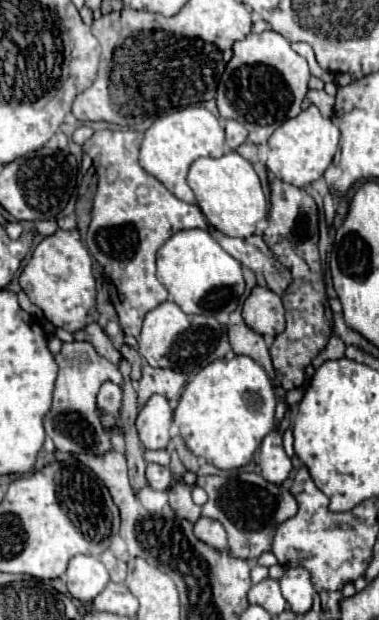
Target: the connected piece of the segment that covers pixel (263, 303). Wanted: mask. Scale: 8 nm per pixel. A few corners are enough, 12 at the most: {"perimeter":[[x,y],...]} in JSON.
{"perimeter":[[258,283],[242,309],[260,335],[284,331],[280,295]]}

